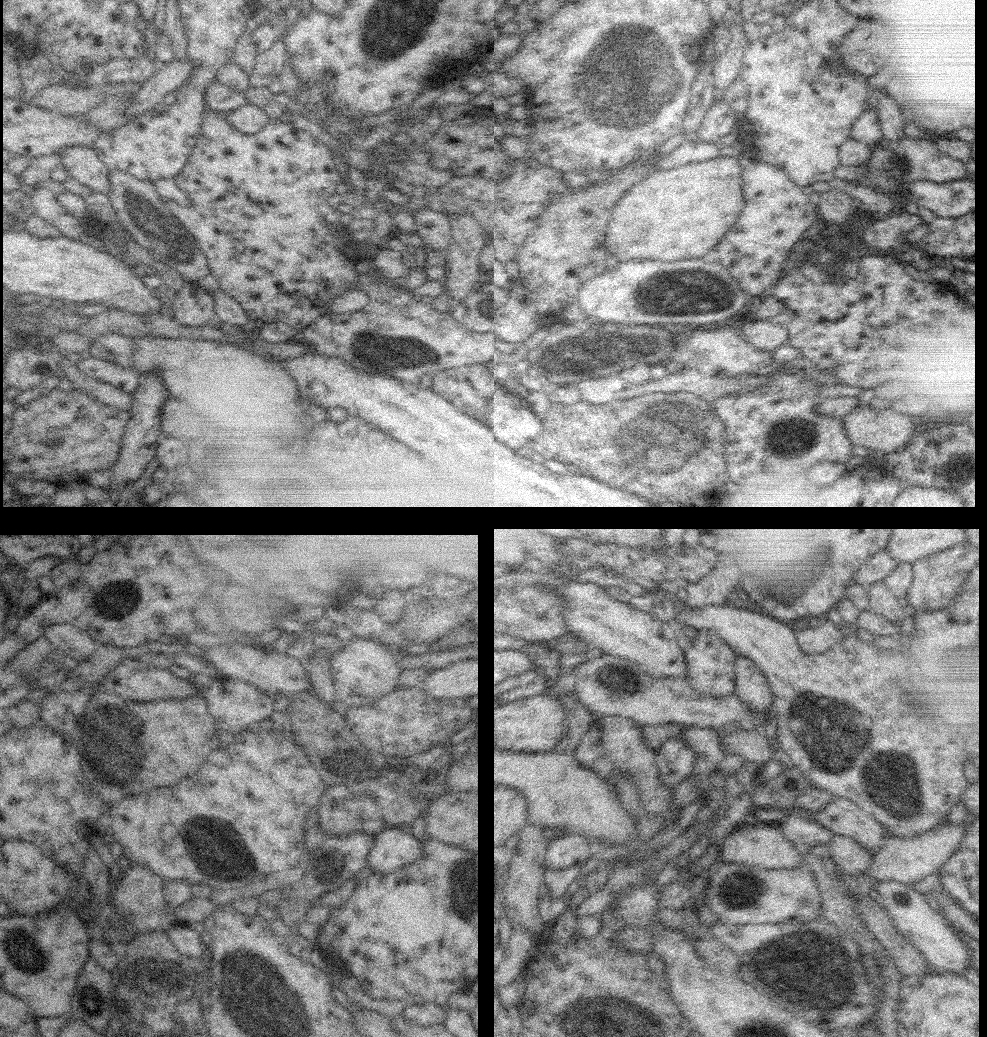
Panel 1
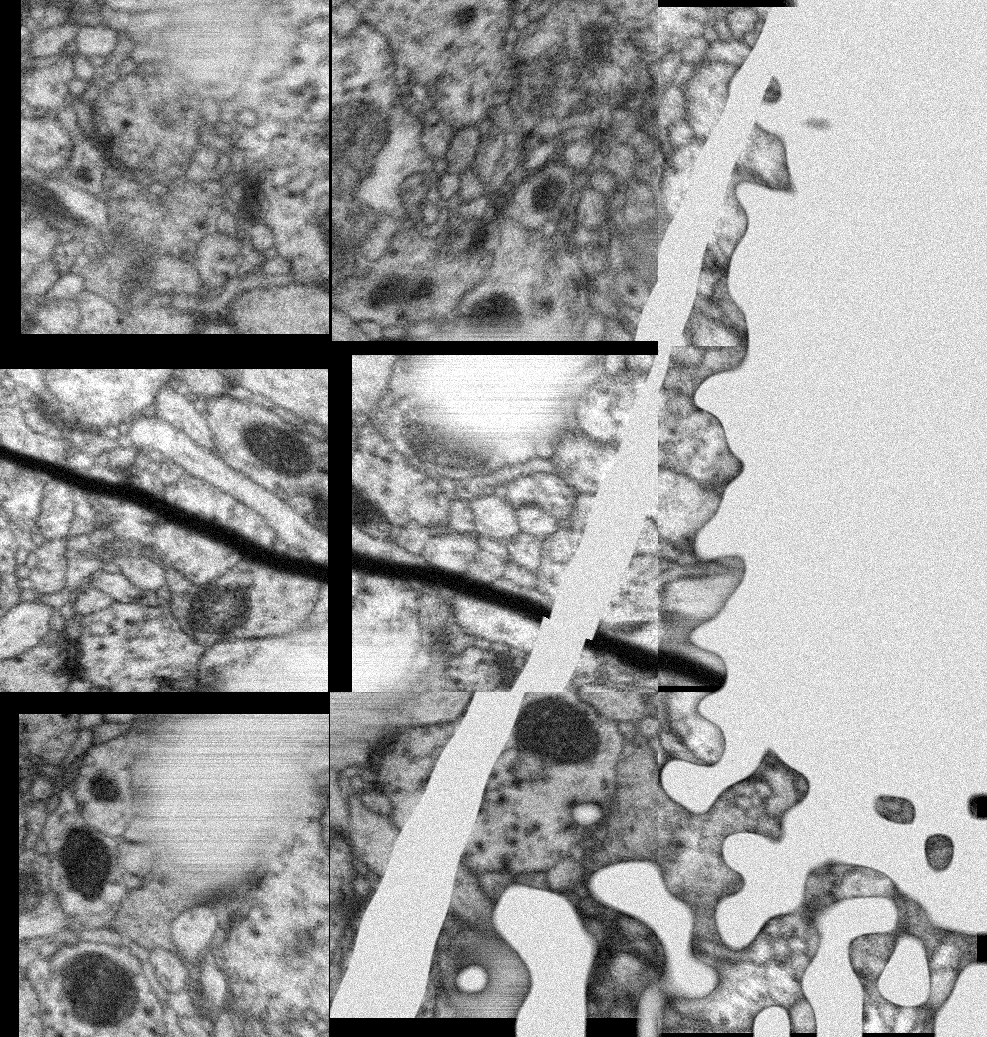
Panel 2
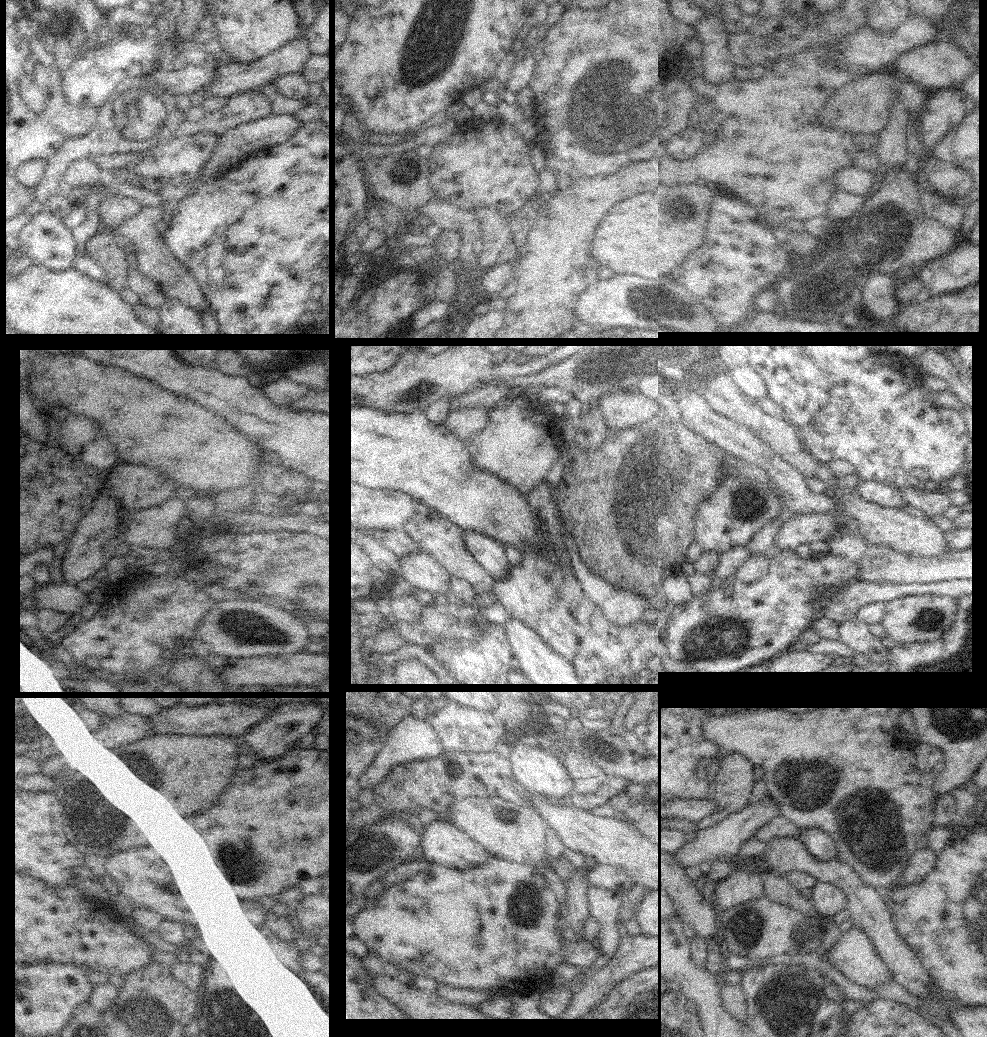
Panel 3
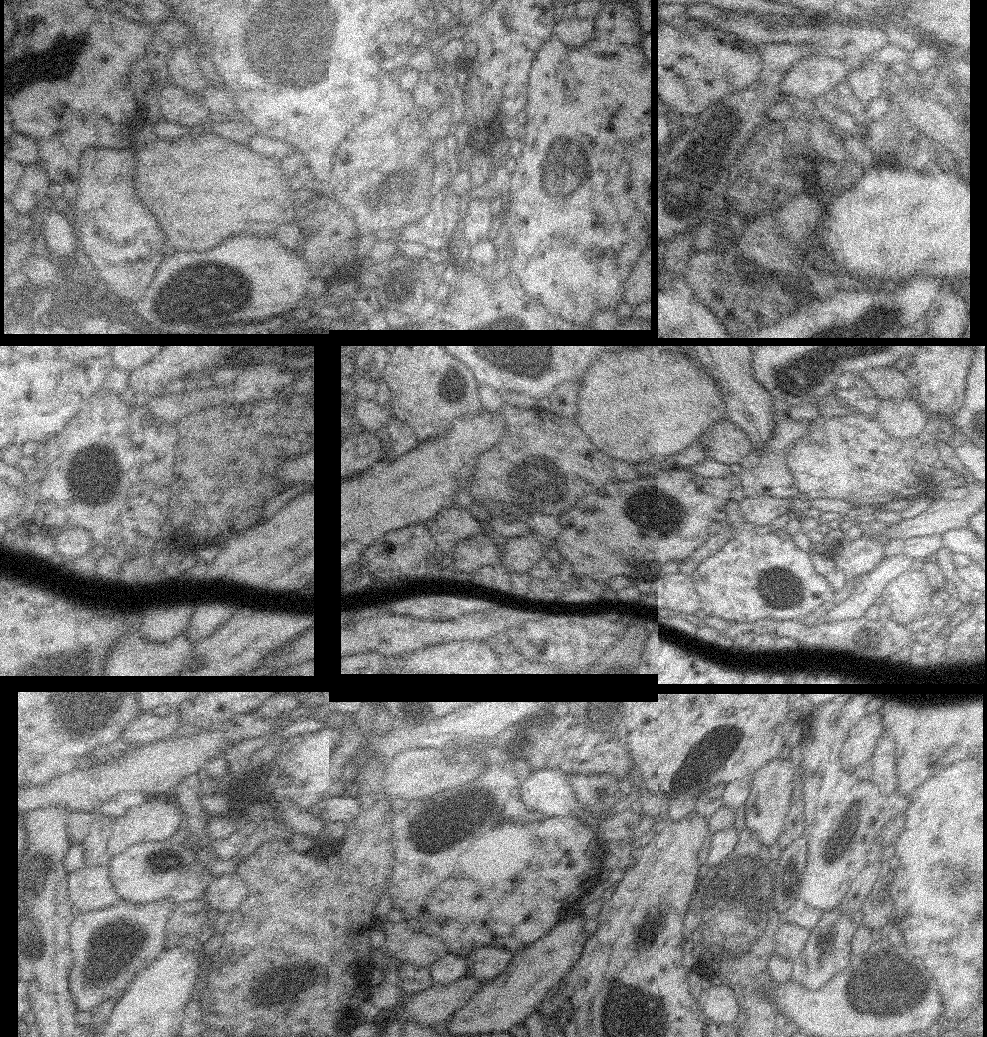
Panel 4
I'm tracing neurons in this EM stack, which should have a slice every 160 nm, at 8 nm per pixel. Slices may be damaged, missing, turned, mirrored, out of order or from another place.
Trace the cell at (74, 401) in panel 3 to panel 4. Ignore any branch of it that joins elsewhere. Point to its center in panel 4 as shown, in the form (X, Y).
(635, 406)

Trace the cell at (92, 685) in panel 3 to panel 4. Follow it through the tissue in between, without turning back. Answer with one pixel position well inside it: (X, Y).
(855, 606)

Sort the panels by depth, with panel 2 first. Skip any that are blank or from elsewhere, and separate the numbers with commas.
2, 4, 1, 3

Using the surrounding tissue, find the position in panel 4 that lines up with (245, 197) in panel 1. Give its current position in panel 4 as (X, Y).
(601, 116)

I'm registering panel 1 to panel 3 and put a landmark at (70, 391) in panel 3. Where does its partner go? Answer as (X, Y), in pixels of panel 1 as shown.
(95, 334)

